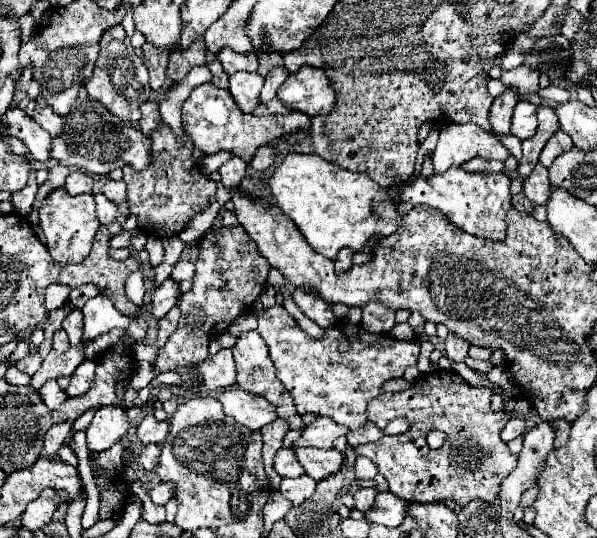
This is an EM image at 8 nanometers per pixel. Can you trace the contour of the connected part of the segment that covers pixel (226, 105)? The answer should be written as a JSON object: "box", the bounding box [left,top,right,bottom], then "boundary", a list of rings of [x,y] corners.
{"box":[181,83,309,161],"boundary":[[[203,83],[195,87],[189,95],[189,99],[181,107],[183,113],[183,129],[193,141],[195,149],[199,149],[205,155],[217,153],[217,151],[233,151],[243,161],[251,161],[255,151],[261,145],[273,143],[273,139],[279,139],[283,133],[291,133],[295,129],[309,129],[309,115],[301,111],[291,111],[287,115],[263,115],[255,117],[251,113],[241,113],[237,105],[233,103],[233,97],[227,89],[219,89],[211,83]]]}

